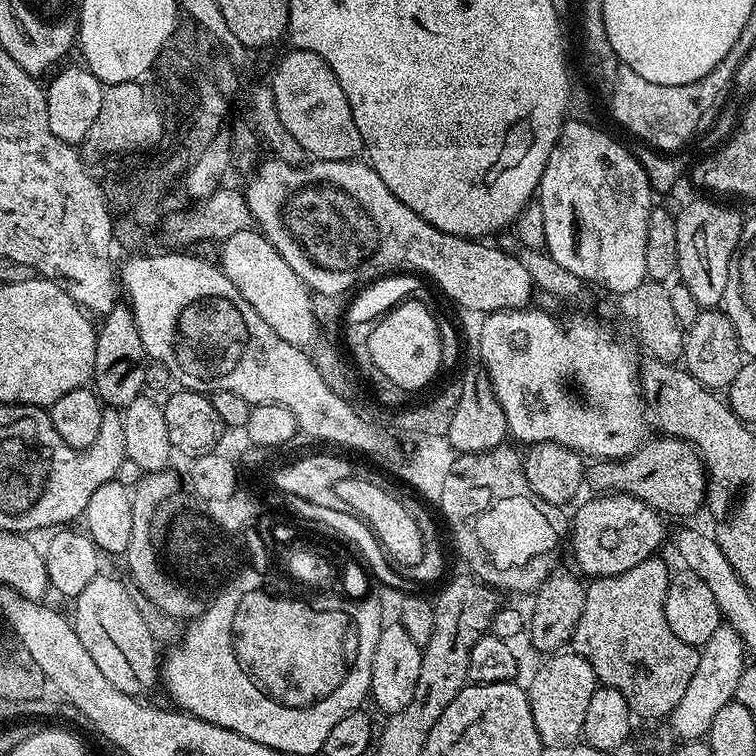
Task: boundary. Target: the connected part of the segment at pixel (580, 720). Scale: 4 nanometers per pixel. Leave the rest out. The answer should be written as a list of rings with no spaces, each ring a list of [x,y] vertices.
[[[561,650],[549,655],[548,660],[532,676],[532,681],[526,684],[526,691],[530,698],[530,714],[534,714],[534,726],[538,726],[538,738],[545,749],[567,749],[581,739],[586,709],[598,681],[590,662],[582,658],[577,652]]]

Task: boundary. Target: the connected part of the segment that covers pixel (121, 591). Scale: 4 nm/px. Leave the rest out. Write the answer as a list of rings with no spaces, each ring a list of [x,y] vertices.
[[[101,574],[94,578],[94,582],[90,582],[90,586],[86,586],[86,590],[82,590],[82,594],[74,598],[74,604],[76,604],[76,613],[71,613],[70,616],[72,629],[78,634],[78,642],[86,646],[90,658],[94,658],[98,670],[102,670],[102,678],[106,678],[110,686],[137,698],[143,697],[145,695],[143,692],[150,691],[155,684],[157,687],[158,645],[150,634],[142,614],[138,614],[138,606],[134,606],[134,598],[130,598],[128,588],[120,585],[114,577]]]

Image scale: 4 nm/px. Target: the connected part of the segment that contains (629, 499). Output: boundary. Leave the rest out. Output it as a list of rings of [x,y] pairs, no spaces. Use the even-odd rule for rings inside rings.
[[[624,492],[594,496],[573,514],[570,524],[570,544],[578,569],[585,577],[599,578],[622,574],[638,562],[657,555],[664,544],[665,517],[646,501]]]

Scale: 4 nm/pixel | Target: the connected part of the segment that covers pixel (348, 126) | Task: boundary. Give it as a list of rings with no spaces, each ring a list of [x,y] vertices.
[[[303,50],[289,51],[289,56],[276,68],[270,77],[274,102],[278,106],[278,118],[282,118],[282,126],[298,138],[298,146],[302,146],[309,157],[318,160],[355,160],[361,155],[364,143],[362,134],[358,134],[358,126],[354,126],[354,114],[350,110],[350,102],[346,94],[342,94],[342,86],[338,86],[338,78],[334,70],[318,54]]]

